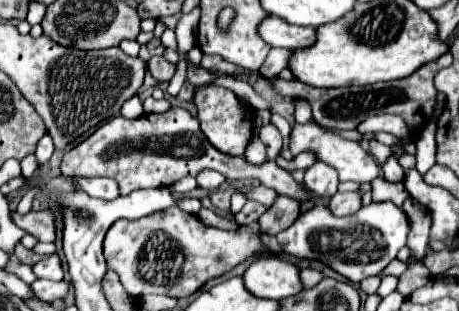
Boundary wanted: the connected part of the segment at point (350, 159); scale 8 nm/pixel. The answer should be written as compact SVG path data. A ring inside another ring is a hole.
M308 122L308 124L296 124L292 128L292 134L290 134L290 152L292 156L304 152L304 150L314 150L316 156L322 160L322 162L328 162L332 168L338 170L338 176L340 176L340 182L358 182L358 184L364 184L364 182L372 182L374 178L380 176L380 166L378 162L374 160L372 154L368 154L366 150L362 150L360 142L352 142L352 140L344 140L328 130L324 130L322 126L318 126L316 122Z

